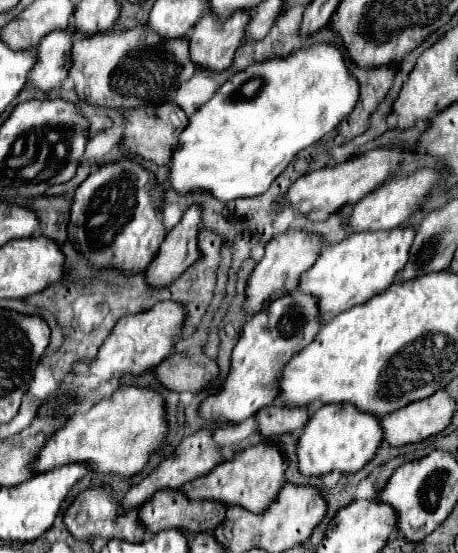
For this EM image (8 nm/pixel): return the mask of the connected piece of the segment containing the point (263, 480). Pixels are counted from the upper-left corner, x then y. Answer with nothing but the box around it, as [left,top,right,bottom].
[182,444,286,514]

